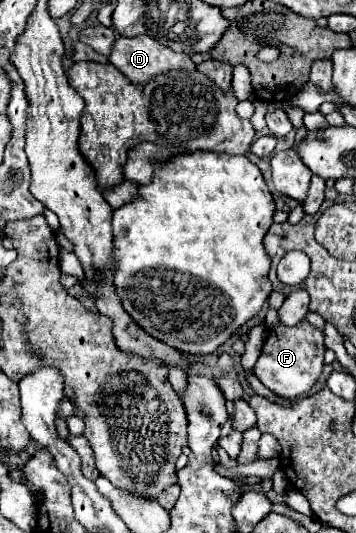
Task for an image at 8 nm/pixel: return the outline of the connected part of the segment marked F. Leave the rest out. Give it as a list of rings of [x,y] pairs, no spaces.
[[[302,321],[298,327],[274,327],[268,329],[262,353],[254,365],[254,375],[262,381],[264,387],[286,399],[298,399],[306,395],[324,369],[324,333],[314,329],[308,321]]]

